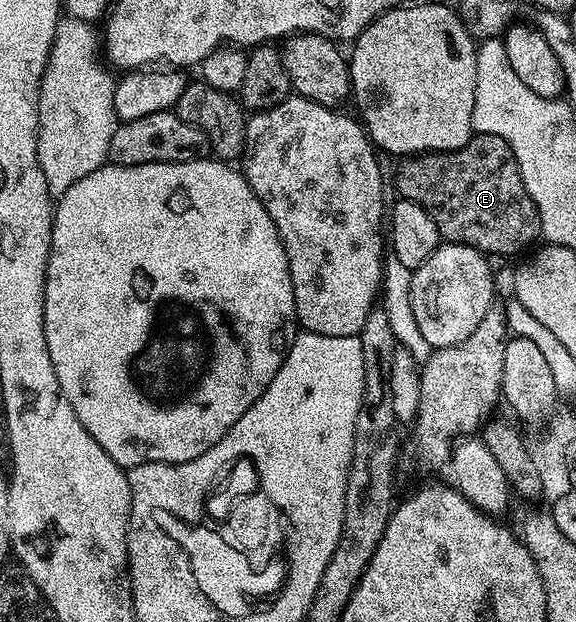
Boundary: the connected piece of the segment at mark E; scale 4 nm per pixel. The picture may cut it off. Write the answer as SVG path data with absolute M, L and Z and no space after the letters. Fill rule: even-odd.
M476 134L465 146L457 150L425 152L405 157L401 162L404 163L396 170L399 197L405 202L413 202L422 207L430 216L430 220L434 220L445 243L456 242L459 246L472 246L483 255L502 253L514 256L519 250L526 249L535 238L541 237L540 217L536 205L534 200L530 200L522 184L518 160L506 140L489 134Z

